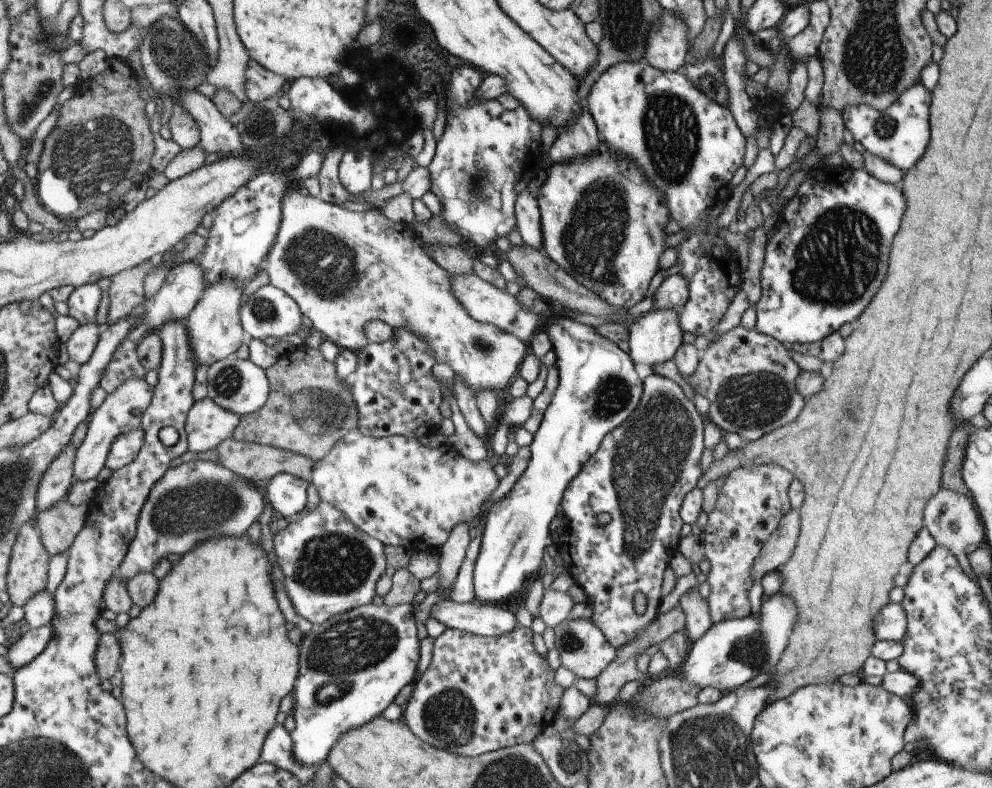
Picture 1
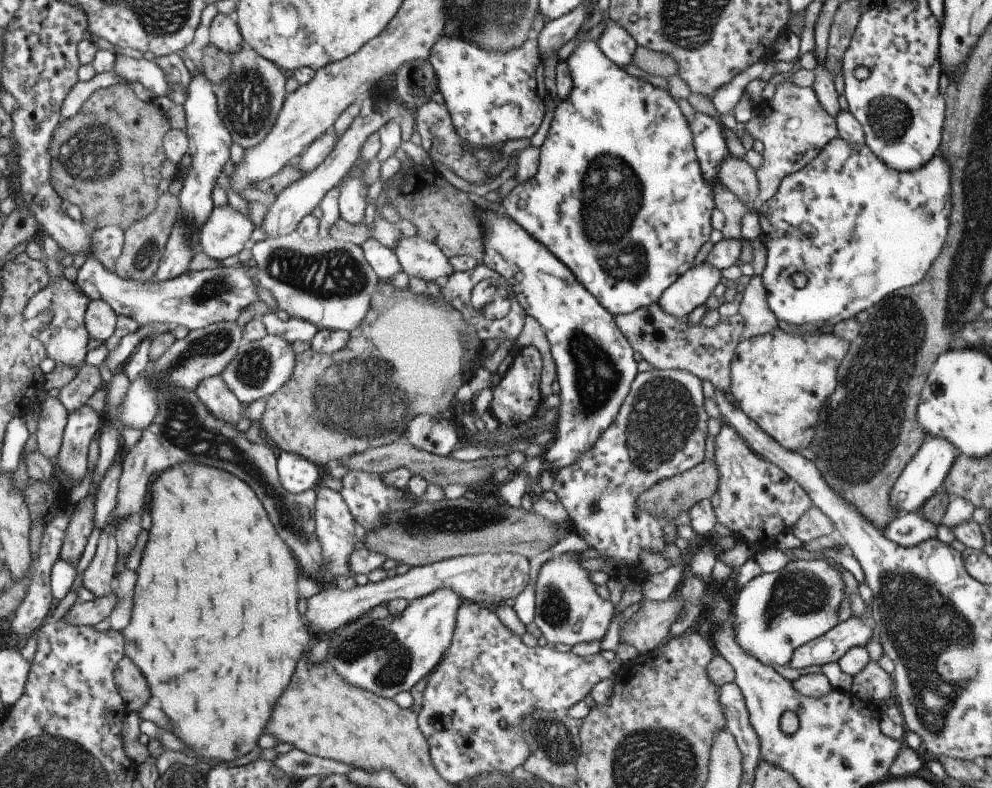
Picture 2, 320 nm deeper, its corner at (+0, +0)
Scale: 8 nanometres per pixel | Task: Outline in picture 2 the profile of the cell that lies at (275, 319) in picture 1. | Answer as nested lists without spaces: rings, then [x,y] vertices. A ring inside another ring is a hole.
[[[86,258],[78,270],[77,282],[83,294],[90,300],[105,300],[116,310],[118,316],[133,316],[133,320],[140,326],[159,322],[172,327],[187,327],[191,331],[217,322],[235,322],[245,308],[259,301],[254,281],[245,269],[234,266],[199,272],[189,270],[167,282],[148,283],[120,278],[114,271],[101,266],[99,260]]]

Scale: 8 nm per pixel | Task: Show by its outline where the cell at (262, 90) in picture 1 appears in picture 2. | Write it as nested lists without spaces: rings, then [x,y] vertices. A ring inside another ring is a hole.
[[[217,13],[208,27],[209,41],[218,50],[228,55],[241,50],[242,40],[233,16]]]

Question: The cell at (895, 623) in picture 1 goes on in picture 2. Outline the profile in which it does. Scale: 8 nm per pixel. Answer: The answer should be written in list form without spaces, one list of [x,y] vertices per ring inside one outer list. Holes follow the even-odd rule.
[[[869,614],[861,618],[851,615],[845,622],[838,622],[822,636],[797,648],[791,654],[788,666],[789,668],[821,667],[829,662],[836,662],[849,648],[865,647],[874,635],[874,626]]]

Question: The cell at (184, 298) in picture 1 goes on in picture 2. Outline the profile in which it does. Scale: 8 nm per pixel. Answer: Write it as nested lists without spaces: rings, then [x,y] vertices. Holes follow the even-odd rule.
[[[228,203],[213,206],[199,232],[197,248],[213,260],[233,259],[243,250],[254,228],[246,214],[233,210]]]

